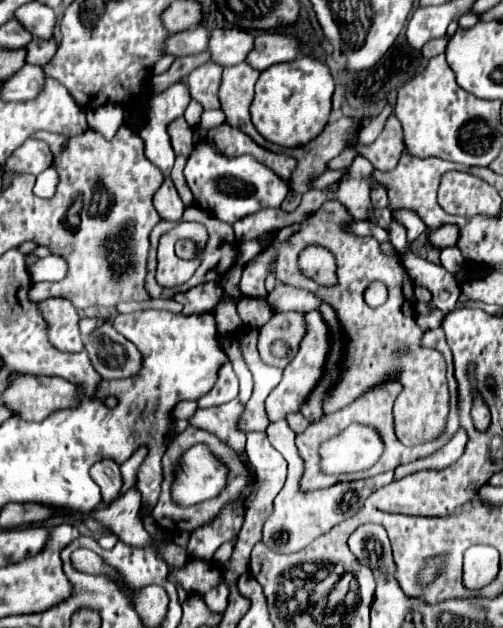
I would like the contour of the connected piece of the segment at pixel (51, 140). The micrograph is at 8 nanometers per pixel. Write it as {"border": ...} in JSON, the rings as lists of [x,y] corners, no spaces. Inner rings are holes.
{"border":[[[39,131],[39,133],[35,133],[33,137],[35,137],[35,139],[41,139],[41,141],[45,141],[45,143],[51,147],[51,152],[54,159],[60,155],[63,145],[66,145],[67,142],[65,137],[61,137],[61,135],[55,135],[55,133],[47,133],[47,131]]]}

